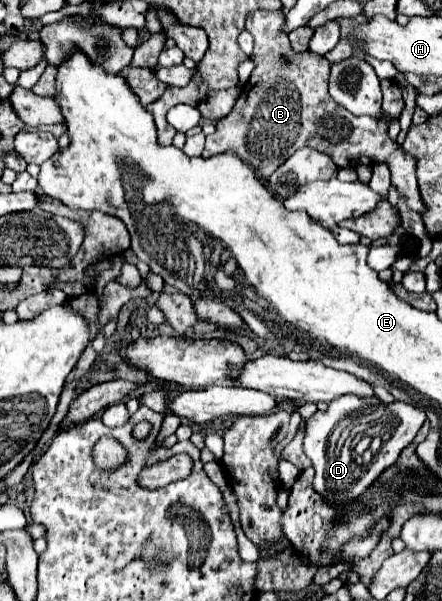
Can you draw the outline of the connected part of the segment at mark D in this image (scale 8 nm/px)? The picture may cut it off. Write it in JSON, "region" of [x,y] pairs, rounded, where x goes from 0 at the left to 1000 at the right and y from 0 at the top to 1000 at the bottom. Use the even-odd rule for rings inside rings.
{"region":[[[810,657],[756,664],[738,684],[715,684],[692,700],[692,707],[701,707],[701,730],[692,737],[688,727],[688,754],[701,760],[706,777],[715,780],[710,814],[747,837],[783,837],[805,830],[855,797],[869,780],[900,764],[910,747],[941,727],[959,700],[964,687],[914,667],[873,674],[851,661]],[[828,724],[842,727],[837,744],[824,750],[824,757],[810,757],[801,744]]]}

